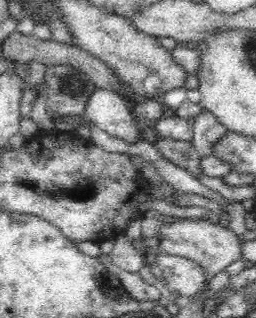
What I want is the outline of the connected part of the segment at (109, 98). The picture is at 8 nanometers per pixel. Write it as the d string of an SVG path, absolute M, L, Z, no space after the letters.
M95 86L90 93L90 99L84 105L82 115L102 131L129 144L140 140L141 129L136 128L130 108L126 106L123 96L117 92Z

